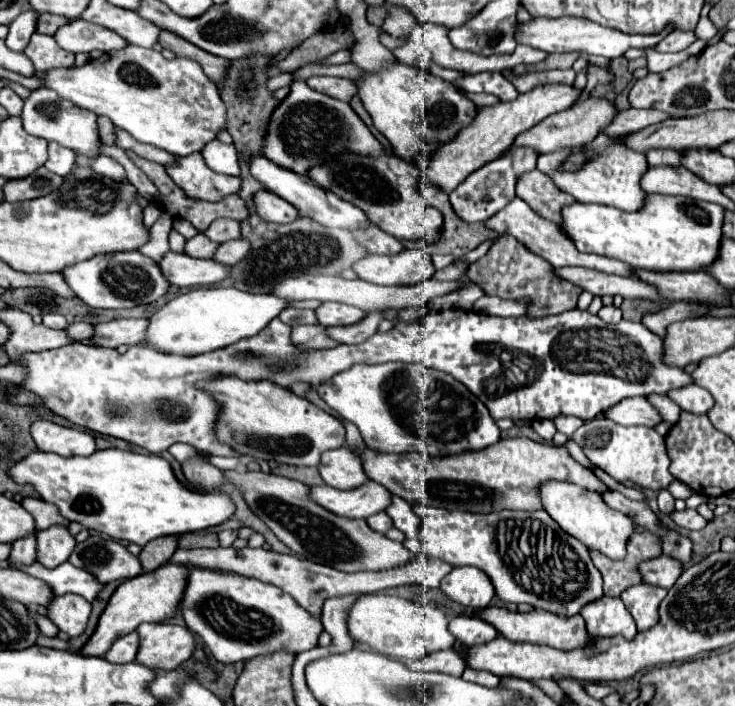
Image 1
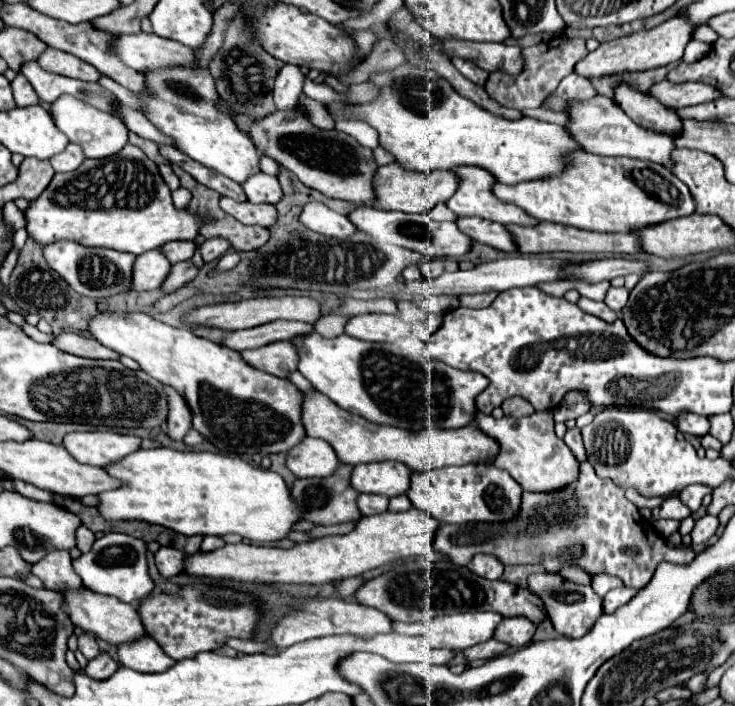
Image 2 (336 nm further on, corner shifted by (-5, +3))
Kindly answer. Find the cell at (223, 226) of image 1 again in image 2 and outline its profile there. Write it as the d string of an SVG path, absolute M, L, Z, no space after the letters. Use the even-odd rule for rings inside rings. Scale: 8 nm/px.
M221 238L205 240L205 242L199 246L199 252L201 252L201 258L203 258L205 264L221 258L227 250L229 250L229 244L225 244L225 240L221 240Z

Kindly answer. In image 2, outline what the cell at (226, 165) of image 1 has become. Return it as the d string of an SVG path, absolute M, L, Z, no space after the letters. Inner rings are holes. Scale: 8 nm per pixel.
M259 172L257 176L251 176L243 190L253 204L277 204L283 198L283 190L279 186L279 180L275 176L269 176L265 172Z

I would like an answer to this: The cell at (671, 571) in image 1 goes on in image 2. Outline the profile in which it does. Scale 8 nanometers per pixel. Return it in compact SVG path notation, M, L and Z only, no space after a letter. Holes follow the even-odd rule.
M705 514L703 518L697 520L693 532L691 532L691 538L693 538L693 544L701 544L705 540L709 540L715 530L719 526L719 516L711 516L711 514Z

